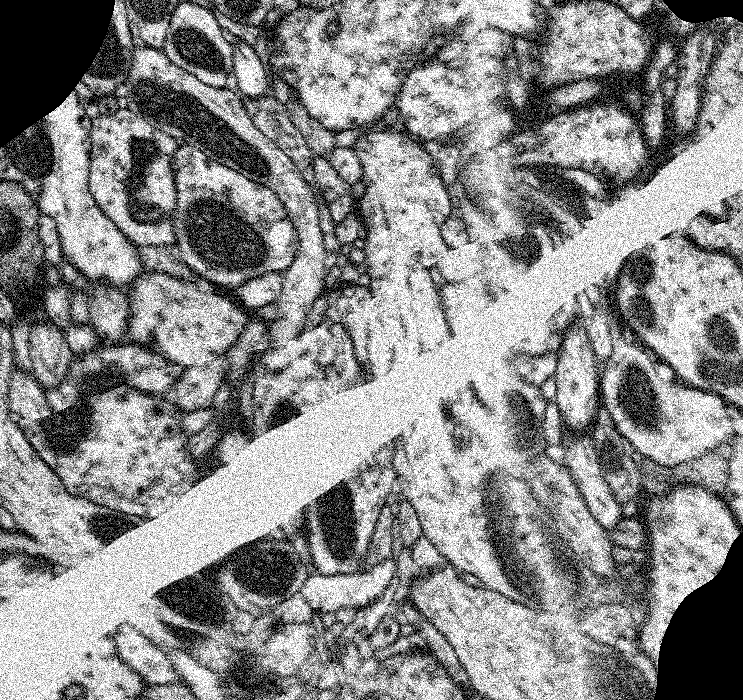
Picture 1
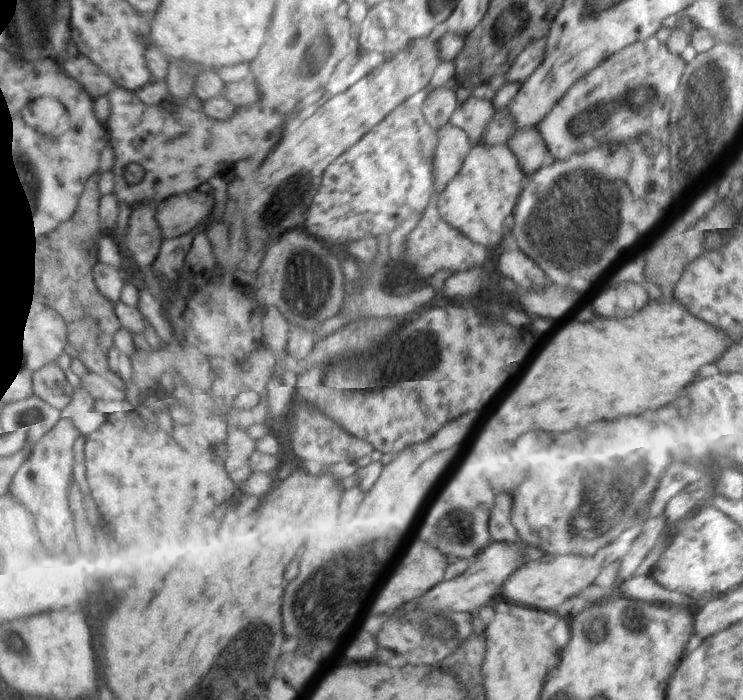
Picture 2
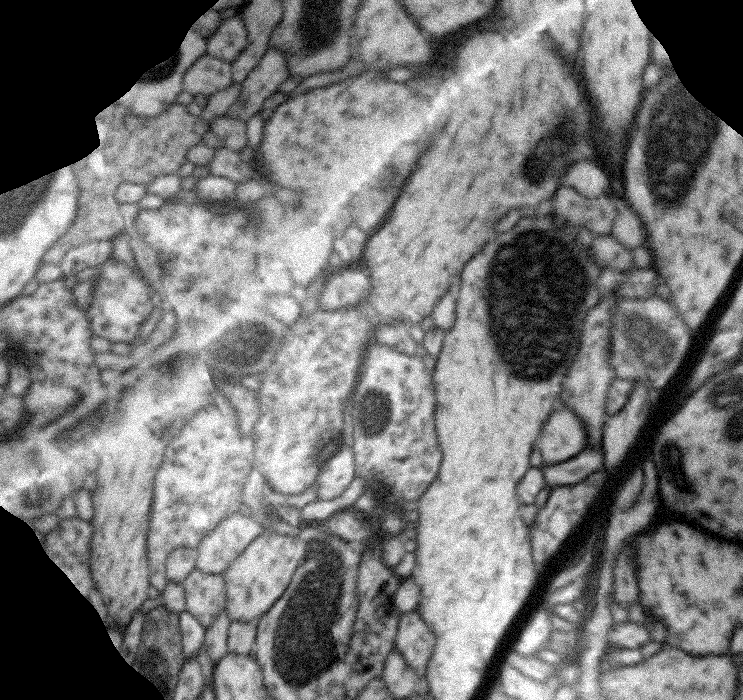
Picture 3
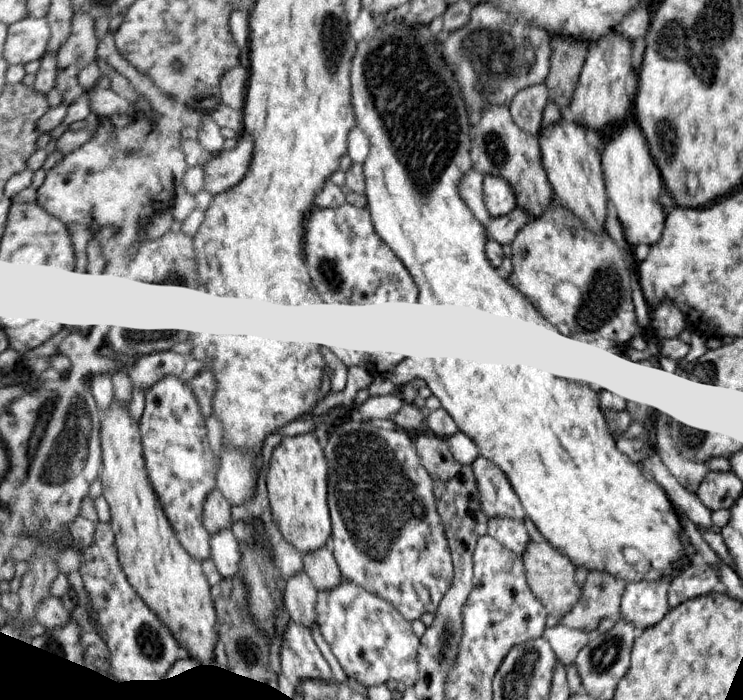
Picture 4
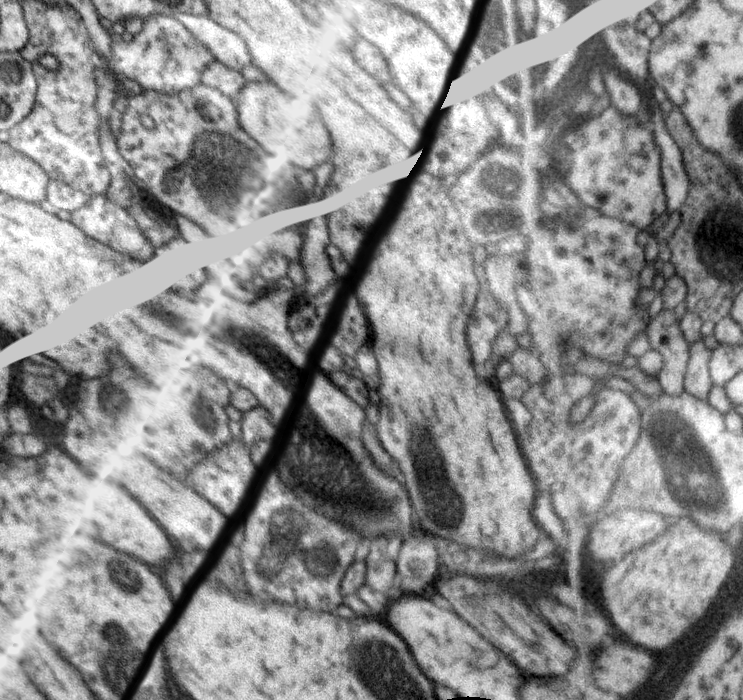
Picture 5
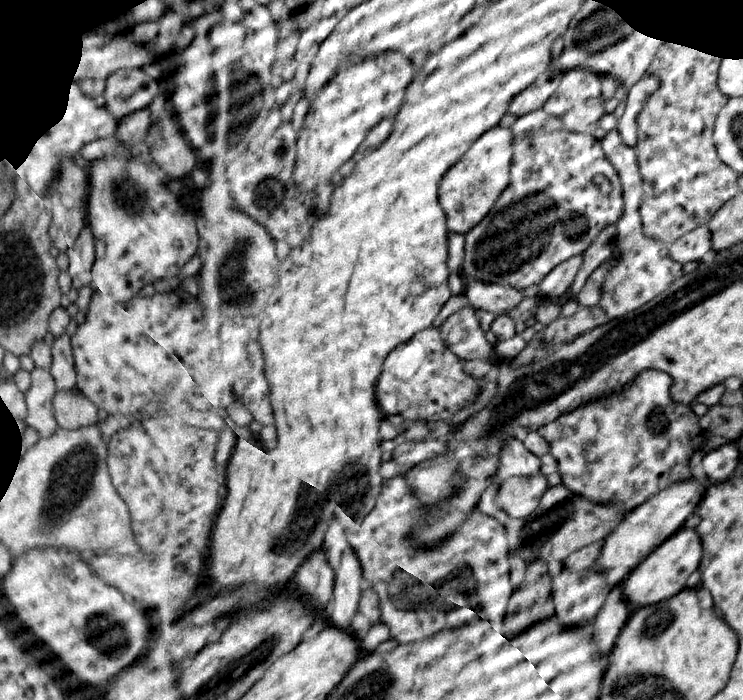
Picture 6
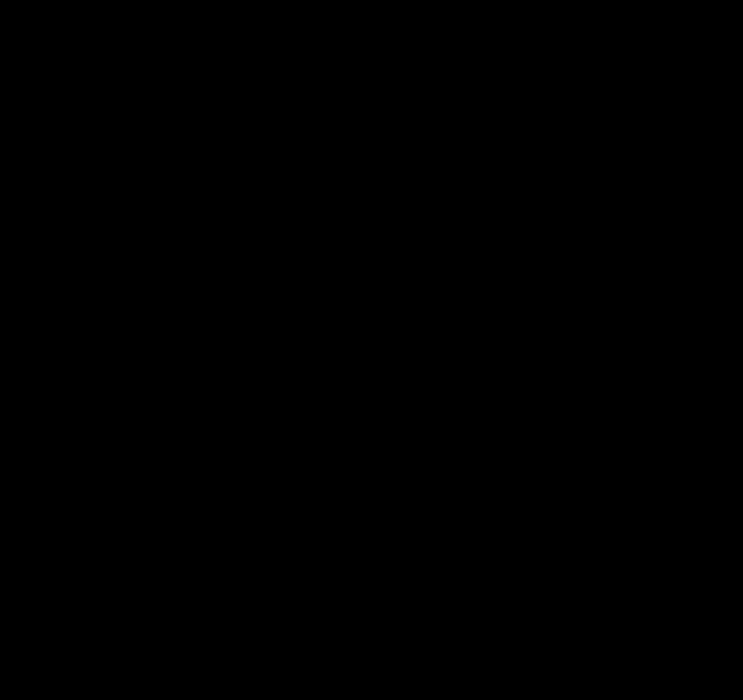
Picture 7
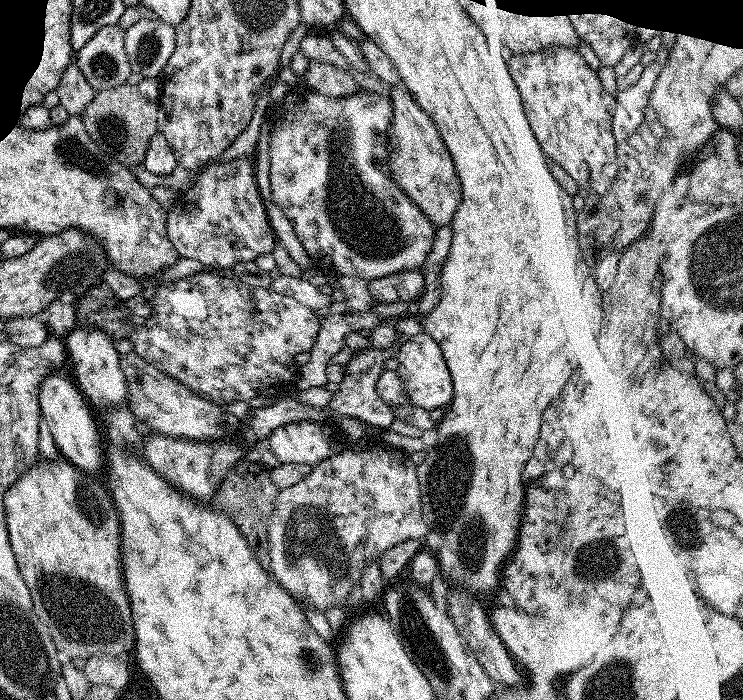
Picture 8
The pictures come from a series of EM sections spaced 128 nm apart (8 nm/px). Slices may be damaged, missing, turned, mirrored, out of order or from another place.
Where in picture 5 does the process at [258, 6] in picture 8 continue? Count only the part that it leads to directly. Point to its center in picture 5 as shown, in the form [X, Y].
[60, 136]

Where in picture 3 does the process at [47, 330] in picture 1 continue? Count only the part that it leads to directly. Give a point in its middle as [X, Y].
[180, 564]

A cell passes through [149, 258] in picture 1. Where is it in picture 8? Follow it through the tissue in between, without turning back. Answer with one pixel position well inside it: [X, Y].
[332, 82]

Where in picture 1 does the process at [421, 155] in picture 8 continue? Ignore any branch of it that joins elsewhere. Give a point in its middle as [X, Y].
[200, 326]

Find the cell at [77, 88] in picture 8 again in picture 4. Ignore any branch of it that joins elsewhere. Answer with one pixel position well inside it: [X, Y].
[602, 592]

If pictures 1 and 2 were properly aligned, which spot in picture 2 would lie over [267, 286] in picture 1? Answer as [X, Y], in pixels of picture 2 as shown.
[527, 266]

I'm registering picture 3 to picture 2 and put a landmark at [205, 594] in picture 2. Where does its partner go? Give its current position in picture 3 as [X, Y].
[480, 140]

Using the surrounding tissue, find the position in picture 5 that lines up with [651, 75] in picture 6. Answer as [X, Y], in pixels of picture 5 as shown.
[99, 27]

